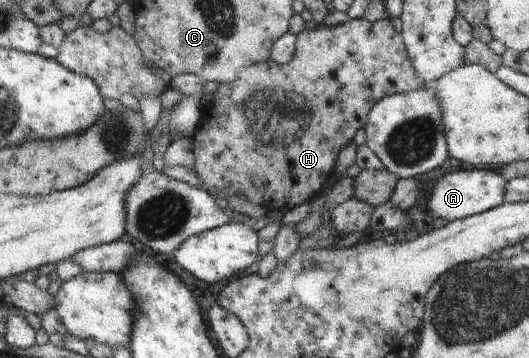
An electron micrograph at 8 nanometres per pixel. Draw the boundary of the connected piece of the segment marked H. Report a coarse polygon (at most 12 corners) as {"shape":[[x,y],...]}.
{"shape":[[388,18],[297,35],[217,86],[214,199],[316,198],[386,96],[428,85]]}

